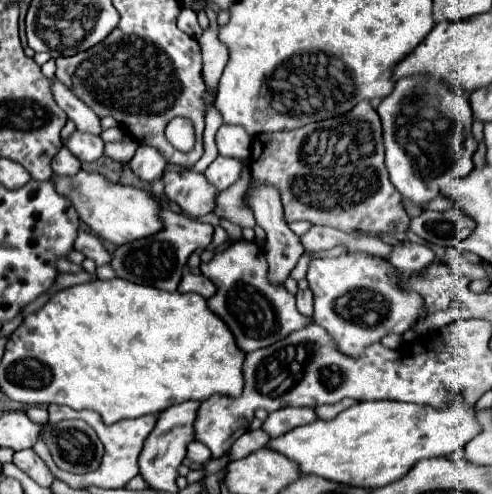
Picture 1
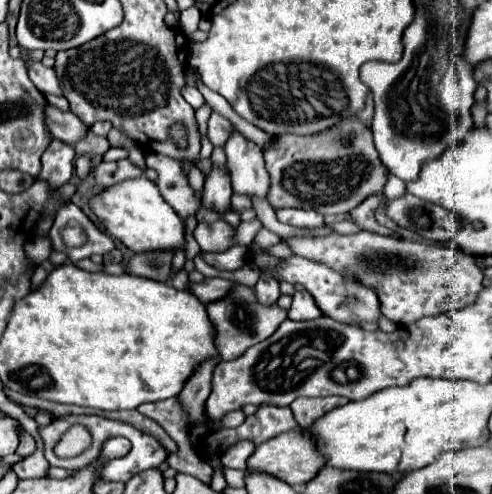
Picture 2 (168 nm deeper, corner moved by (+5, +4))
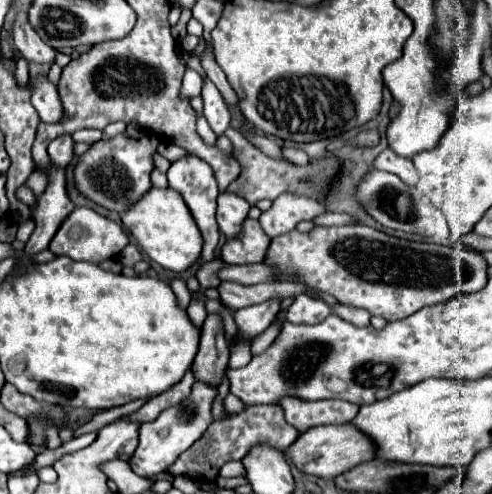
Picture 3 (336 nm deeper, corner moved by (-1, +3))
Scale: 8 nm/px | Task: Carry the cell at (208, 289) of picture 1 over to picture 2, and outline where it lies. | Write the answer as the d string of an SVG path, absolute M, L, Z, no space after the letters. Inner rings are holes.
M204 278L204 282L190 282L192 294L196 298L200 298L204 304L224 298L230 288L232 288L232 282L224 280L224 278Z

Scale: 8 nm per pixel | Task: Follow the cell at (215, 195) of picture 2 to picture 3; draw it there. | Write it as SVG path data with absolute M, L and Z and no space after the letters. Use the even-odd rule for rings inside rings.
M220 193L218 195L218 227L226 239L236 239L242 231L242 223L248 217L248 201L238 197L236 193Z

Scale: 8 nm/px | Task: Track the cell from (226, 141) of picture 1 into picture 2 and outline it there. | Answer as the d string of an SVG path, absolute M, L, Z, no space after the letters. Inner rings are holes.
M212 112L210 120L208 120L208 138L210 138L210 142L216 148L224 148L230 134L234 134L234 126L224 116Z

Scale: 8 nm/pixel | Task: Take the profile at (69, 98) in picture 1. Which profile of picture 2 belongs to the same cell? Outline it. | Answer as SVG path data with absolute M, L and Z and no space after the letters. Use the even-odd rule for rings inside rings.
M26 60L28 64L28 74L30 74L30 80L36 84L36 88L44 94L54 94L54 96L62 96L62 90L60 90L60 82L56 78L56 72L54 68L46 68L42 62L30 62Z

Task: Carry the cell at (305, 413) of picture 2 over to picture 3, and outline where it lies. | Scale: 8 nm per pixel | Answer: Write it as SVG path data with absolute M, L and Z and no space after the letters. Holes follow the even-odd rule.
M280 399L278 405L284 409L284 419L298 429L298 433L308 431L316 425L348 423L358 415L358 405L342 399L324 401L304 401L304 399Z

